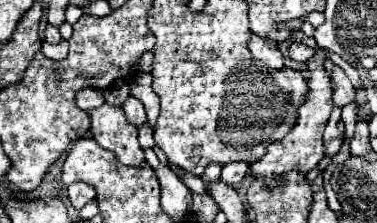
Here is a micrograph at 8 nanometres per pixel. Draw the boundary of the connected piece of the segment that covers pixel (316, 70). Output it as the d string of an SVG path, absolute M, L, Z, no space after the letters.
M318 49L316 55L306 63L308 65L308 73L310 73L310 79L308 79L310 93L306 95L306 101L298 109L298 125L294 125L294 129L290 129L290 133L286 133L286 137L282 137L282 141L270 143L268 149L266 149L266 155L260 161L256 161L256 163L250 165L254 177L256 179L264 179L270 187L278 185L274 181L274 175L282 175L282 173L292 171L292 169L298 169L300 173L308 173L326 155L326 147L324 147L324 141L322 141L322 133L324 133L326 121L330 119L330 113L334 109L334 103L332 103L334 83L332 83L330 75L324 69L326 59L328 59L326 51Z

